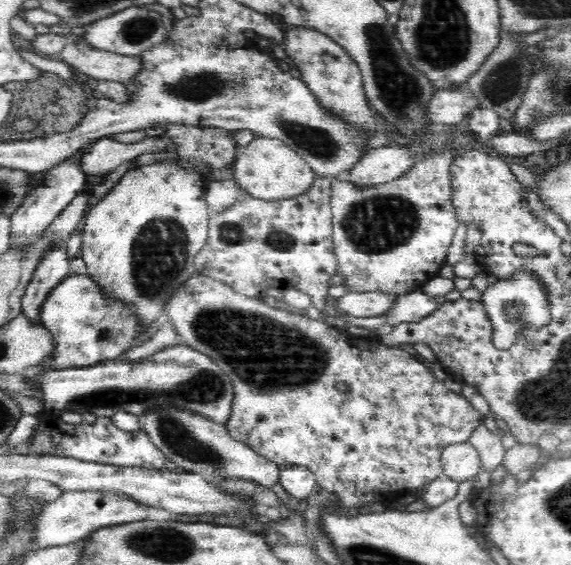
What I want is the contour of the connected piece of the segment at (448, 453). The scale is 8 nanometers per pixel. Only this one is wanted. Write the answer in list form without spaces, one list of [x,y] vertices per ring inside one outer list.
[[[469,441],[446,446],[440,456],[445,475],[457,482],[478,476],[481,470],[481,457]]]

